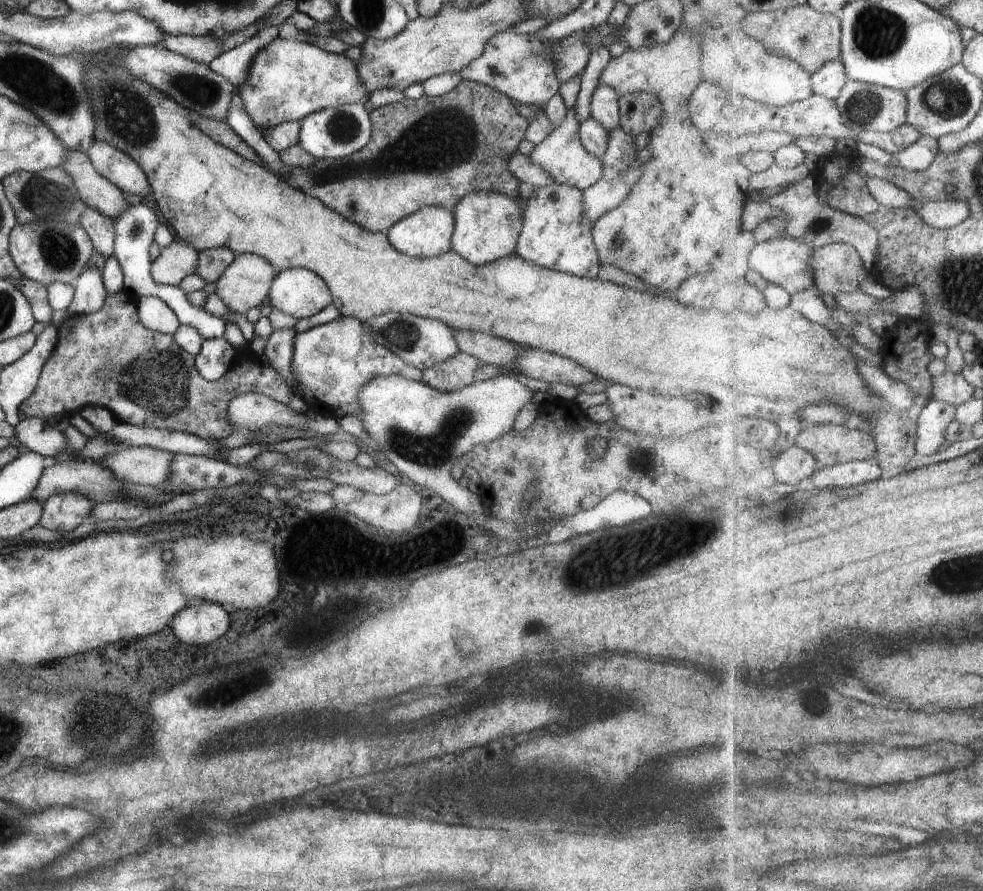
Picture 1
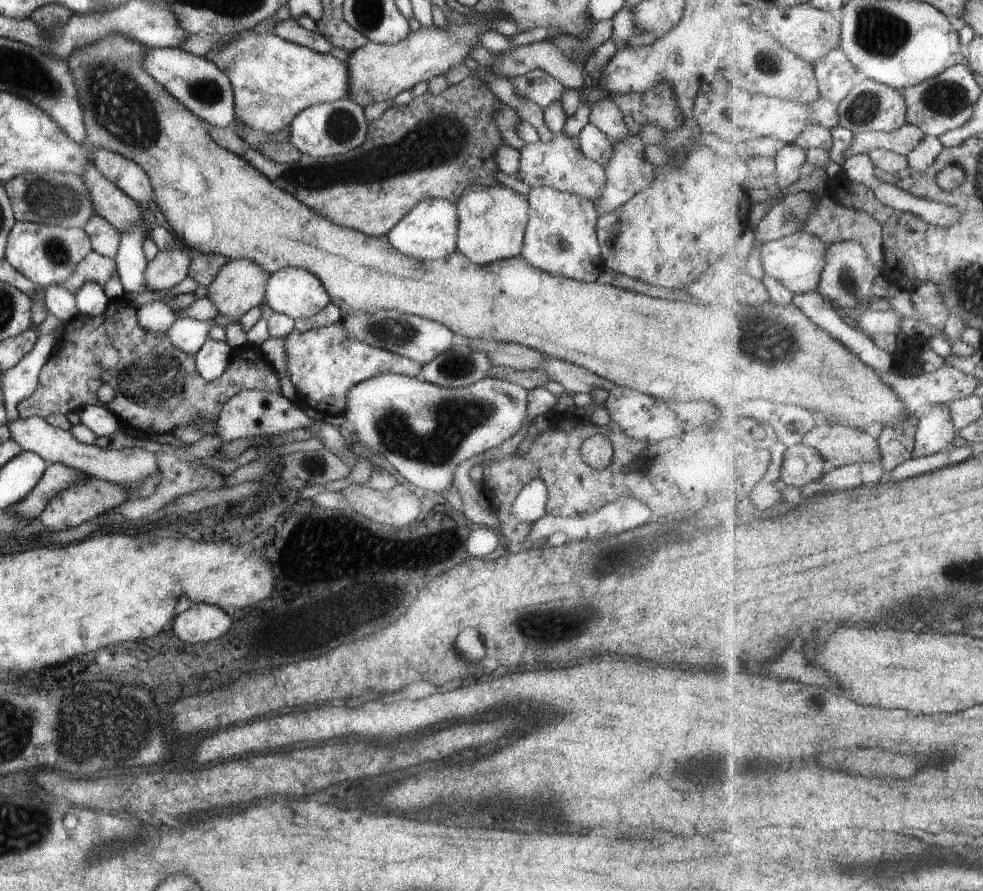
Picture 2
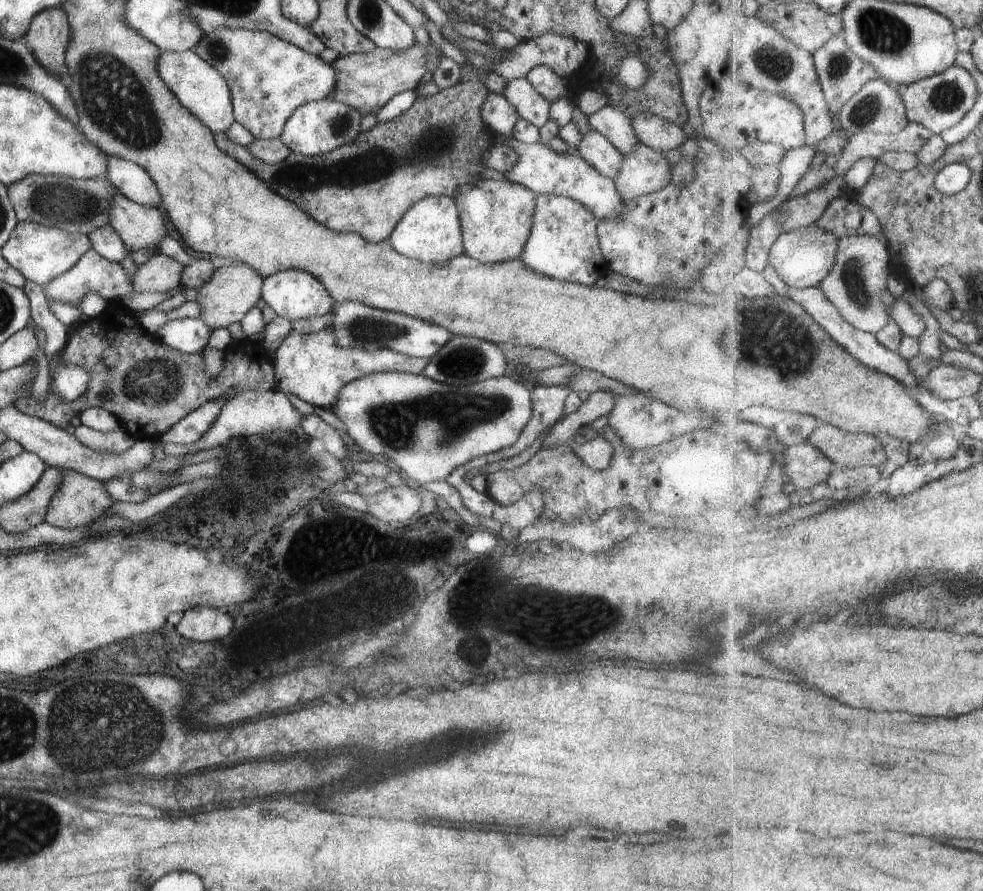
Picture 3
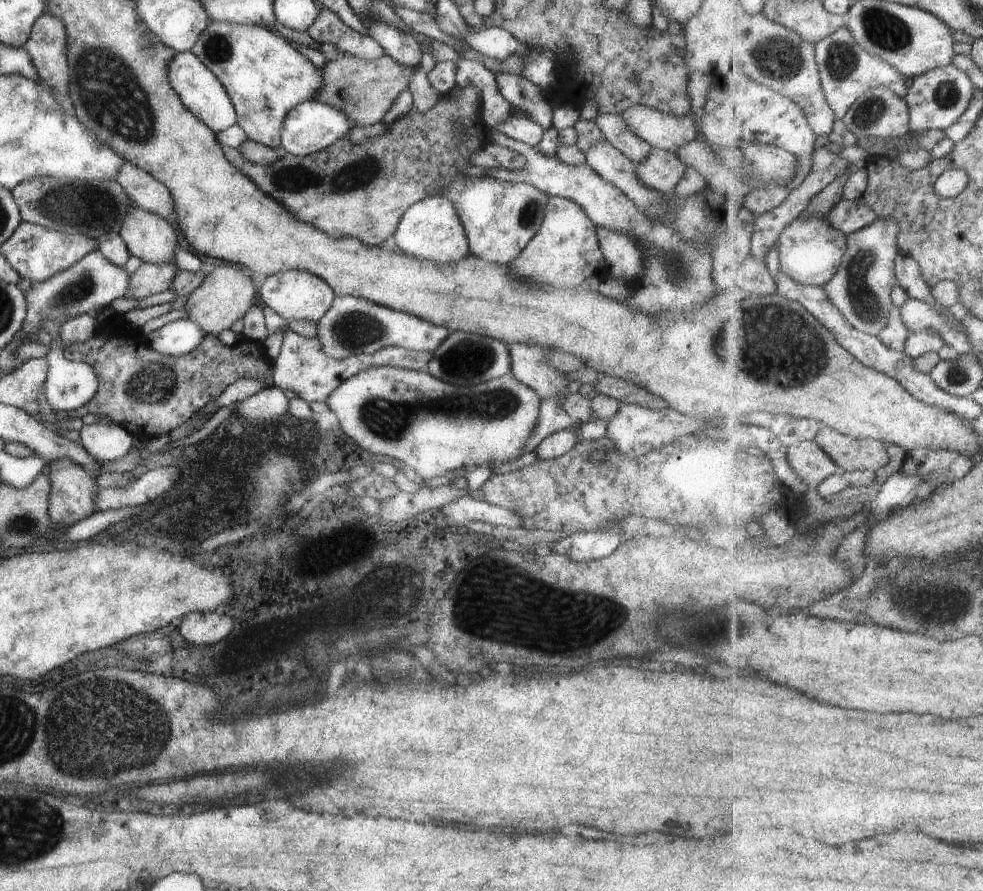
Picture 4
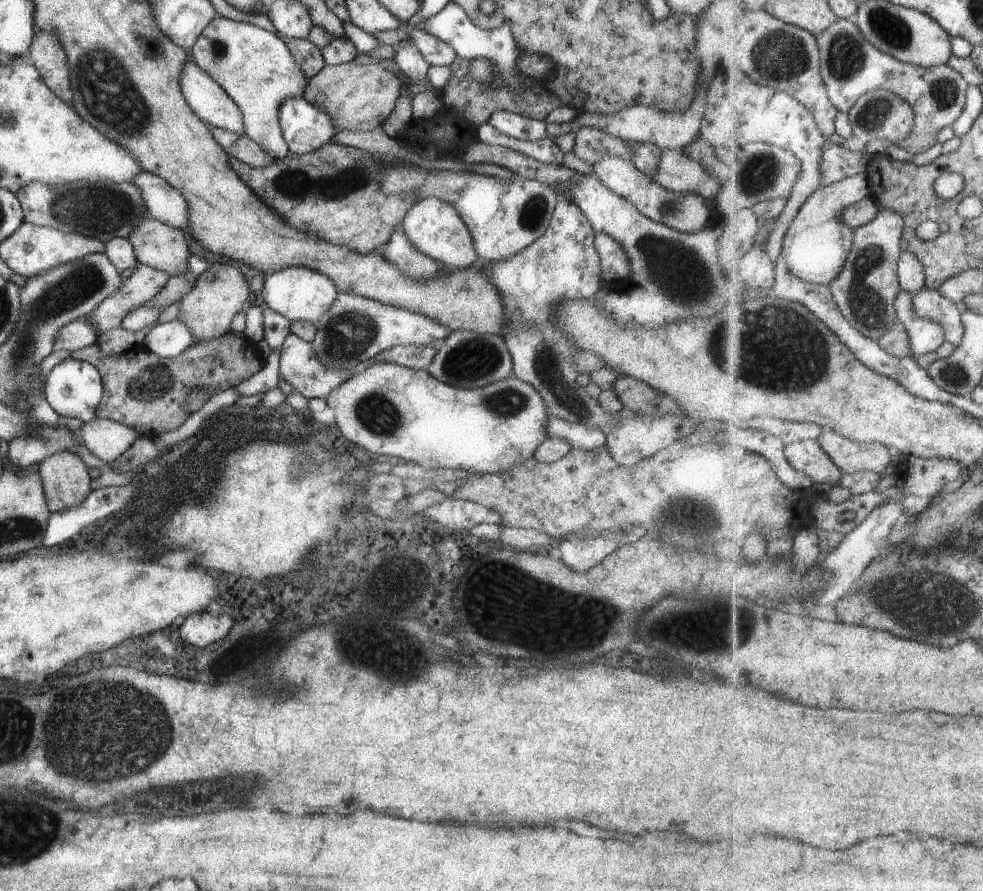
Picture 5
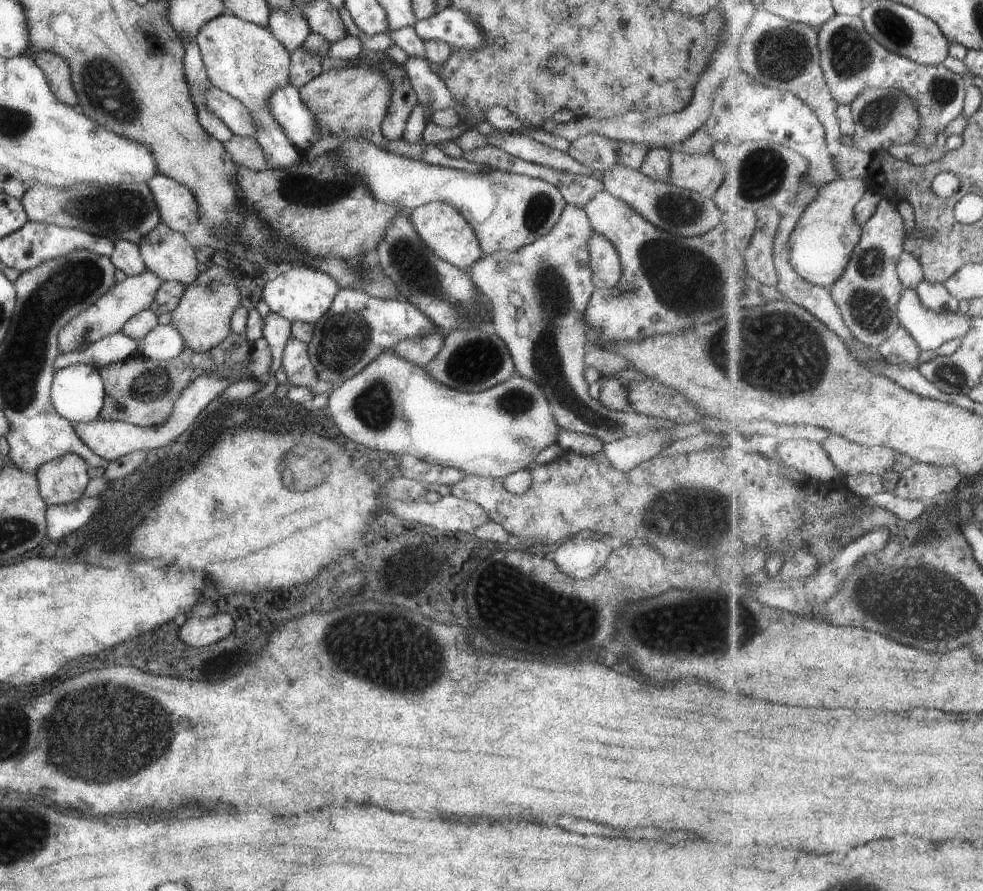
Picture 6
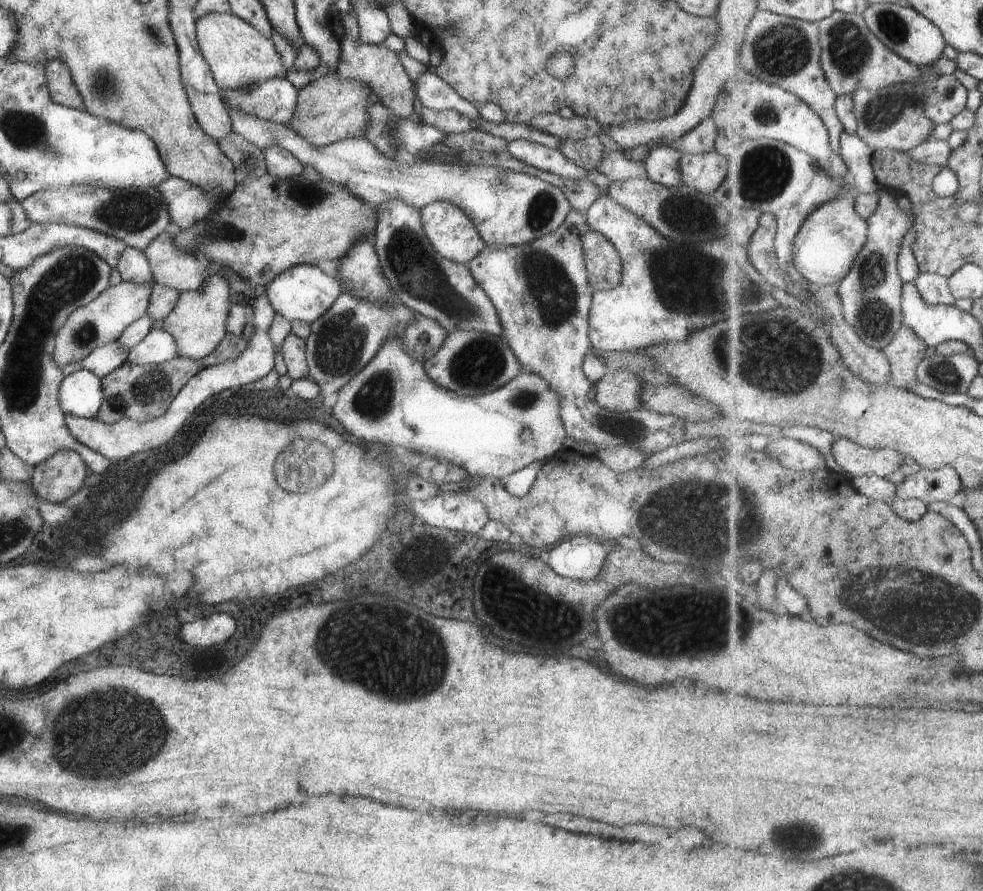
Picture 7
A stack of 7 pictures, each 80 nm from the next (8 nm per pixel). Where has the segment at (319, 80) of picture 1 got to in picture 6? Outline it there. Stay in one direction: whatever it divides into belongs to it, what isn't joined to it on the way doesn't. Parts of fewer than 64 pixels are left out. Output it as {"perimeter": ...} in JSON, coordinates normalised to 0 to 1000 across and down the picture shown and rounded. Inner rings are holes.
{"perimeter":[[[234,15],[209,25],[200,34],[197,45],[213,93],[245,114],[255,130],[259,159],[267,167],[273,189],[290,189],[302,184],[308,174],[297,165],[274,126],[276,103],[294,94],[292,54],[288,54],[288,49],[272,31],[247,24]]]}

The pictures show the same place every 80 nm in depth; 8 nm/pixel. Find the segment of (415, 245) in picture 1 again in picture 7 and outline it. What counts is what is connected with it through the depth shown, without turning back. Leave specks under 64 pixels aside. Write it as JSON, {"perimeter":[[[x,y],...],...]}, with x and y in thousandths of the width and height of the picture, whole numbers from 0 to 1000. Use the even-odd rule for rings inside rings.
{"perimeter":[[[444,224],[434,228],[427,233],[427,246],[434,269],[443,283],[459,294],[475,296],[493,275],[479,246],[458,227]]]}

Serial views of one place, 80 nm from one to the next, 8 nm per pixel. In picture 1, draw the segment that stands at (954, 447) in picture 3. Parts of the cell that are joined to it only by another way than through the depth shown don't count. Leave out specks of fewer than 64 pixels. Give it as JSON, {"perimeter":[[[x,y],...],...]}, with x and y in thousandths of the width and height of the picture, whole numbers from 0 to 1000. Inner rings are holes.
{"perimeter":[[[945,449],[935,469],[935,496],[933,507],[949,510],[959,503],[964,492],[965,477],[973,470],[973,457],[968,453]]]}

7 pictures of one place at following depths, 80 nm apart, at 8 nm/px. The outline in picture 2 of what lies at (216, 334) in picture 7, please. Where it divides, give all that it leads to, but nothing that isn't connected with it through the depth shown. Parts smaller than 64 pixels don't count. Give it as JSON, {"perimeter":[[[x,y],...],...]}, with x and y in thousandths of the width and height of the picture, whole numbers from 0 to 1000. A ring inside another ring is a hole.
{"perimeter":[[[251,290],[231,293],[231,296],[221,305],[217,316],[212,319],[210,334],[219,339],[223,354],[243,358],[251,348],[263,343],[266,336],[270,332],[272,312],[274,312],[274,308],[268,303],[268,299],[263,299]]]}

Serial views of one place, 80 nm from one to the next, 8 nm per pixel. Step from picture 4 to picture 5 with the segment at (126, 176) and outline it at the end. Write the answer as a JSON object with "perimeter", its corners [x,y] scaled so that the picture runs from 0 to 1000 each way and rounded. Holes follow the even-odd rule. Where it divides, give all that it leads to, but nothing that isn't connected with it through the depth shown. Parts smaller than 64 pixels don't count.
{"perimeter":[[[148,192],[137,195],[131,202],[131,207],[141,211],[143,224],[148,229],[148,238],[153,246],[170,251],[170,254],[178,254],[178,257],[189,257],[190,229],[178,211],[174,211],[164,200]]]}

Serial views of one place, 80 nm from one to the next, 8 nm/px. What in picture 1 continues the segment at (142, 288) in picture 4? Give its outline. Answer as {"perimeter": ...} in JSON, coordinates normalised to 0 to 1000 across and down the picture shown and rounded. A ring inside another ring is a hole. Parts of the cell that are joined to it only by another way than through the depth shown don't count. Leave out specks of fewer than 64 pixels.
{"perimeter":[[[186,268],[178,269],[164,278],[162,286],[154,293],[153,309],[161,320],[179,319],[197,305],[201,283]]]}

